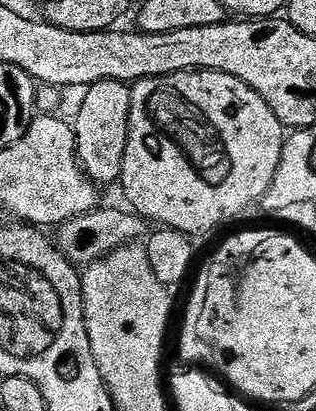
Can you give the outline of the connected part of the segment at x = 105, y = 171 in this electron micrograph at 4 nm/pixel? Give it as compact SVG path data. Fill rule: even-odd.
M101 80L82 91L83 103L79 115L73 118L75 148L79 152L79 165L88 178L100 187L118 183L123 176L123 161L131 123L131 86L117 80Z

